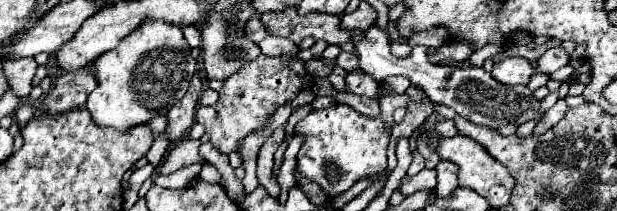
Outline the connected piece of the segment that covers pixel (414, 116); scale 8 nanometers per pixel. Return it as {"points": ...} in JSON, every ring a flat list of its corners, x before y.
{"points":[[408,87,406,89,406,97,410,99,406,105,406,117,402,119,402,123,394,125,392,129,392,137,387,149,387,167,386,171,391,172,397,165,396,157,396,141,400,137,410,137,422,123,424,119,428,119,434,113,434,105,430,103,430,99,424,95,422,89,418,87]]}

